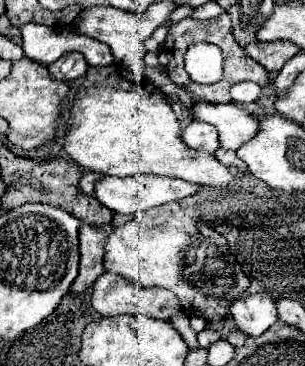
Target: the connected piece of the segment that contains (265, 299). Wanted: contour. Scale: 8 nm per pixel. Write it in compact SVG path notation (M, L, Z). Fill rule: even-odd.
M252 294L234 300L234 304L230 306L230 314L236 328L248 336L264 334L278 320L276 304L266 294Z

